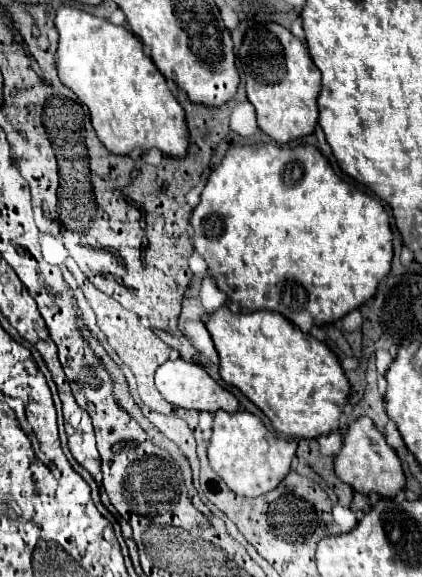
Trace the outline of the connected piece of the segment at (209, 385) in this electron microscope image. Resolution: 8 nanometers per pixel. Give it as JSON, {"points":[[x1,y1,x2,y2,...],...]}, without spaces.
{"points":[[183,358,167,360,165,364,161,364,155,372,155,386,167,402,171,402,173,406,179,406,179,408,205,410,205,412,225,410,229,414,239,410,239,400,229,390,219,386,201,366,197,366,193,362,185,362]]}

